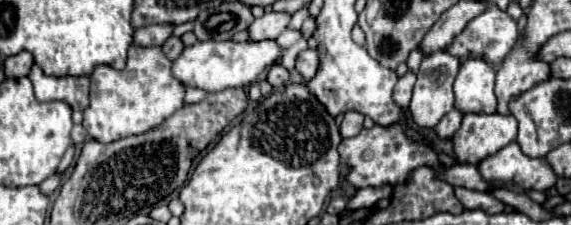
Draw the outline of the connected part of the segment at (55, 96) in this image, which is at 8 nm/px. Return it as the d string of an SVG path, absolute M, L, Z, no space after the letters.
M33 65L29 79L39 101L65 101L79 111L85 111L89 103L89 77L49 77Z

